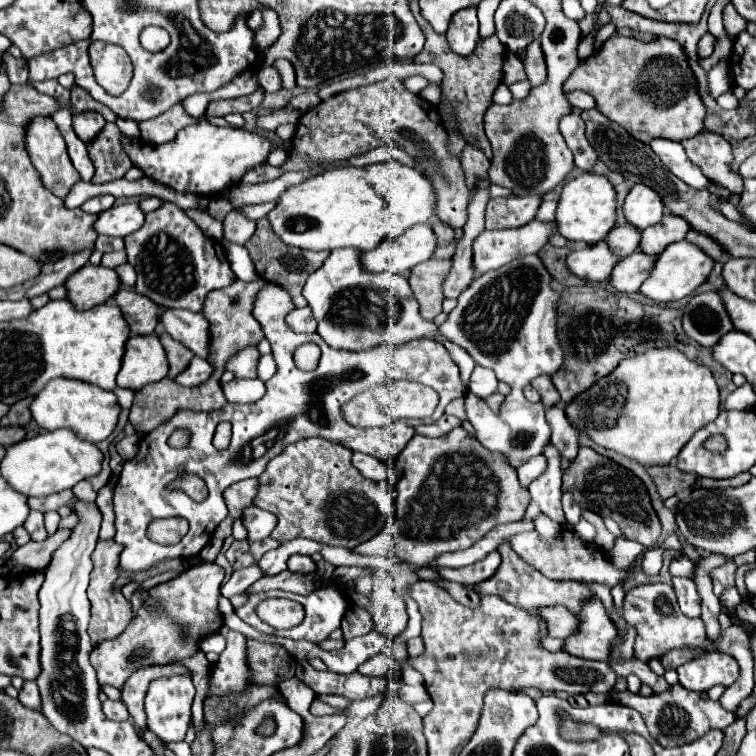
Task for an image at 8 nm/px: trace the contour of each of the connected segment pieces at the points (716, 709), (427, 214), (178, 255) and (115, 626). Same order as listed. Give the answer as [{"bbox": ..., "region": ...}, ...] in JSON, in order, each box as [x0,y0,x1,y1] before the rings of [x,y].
[{"bbox":[615,683,735,747],"region":[[[679,683],[673,685],[665,693],[651,695],[651,697],[633,695],[629,691],[615,693],[615,701],[639,711],[641,717],[645,719],[645,725],[647,725],[651,737],[657,739],[663,747],[679,747],[679,745],[693,743],[693,741],[701,739],[705,733],[709,733],[711,729],[725,729],[735,721],[735,713],[725,711],[719,705],[719,701],[711,701],[705,693],[685,691],[685,687],[681,687]]]},{"bbox":[267,161,433,251],"region":[[[397,161],[373,163],[367,167],[343,167],[317,173],[299,185],[293,185],[281,193],[273,211],[267,219],[279,239],[291,247],[309,251],[333,251],[341,247],[353,247],[359,251],[369,251],[377,247],[383,239],[397,237],[415,223],[427,223],[433,219],[433,187],[431,183],[413,167],[401,165]]]},{"bbox":[125,201,237,311],"region":[[[163,201],[159,209],[147,213],[143,227],[125,237],[125,253],[127,261],[137,271],[135,289],[161,307],[201,311],[209,291],[223,289],[237,279],[223,245],[209,239],[197,223],[171,201]]]},{"bbox":[87,539,131,645],"region":[[[113,539],[109,541],[97,541],[97,547],[93,551],[93,571],[91,571],[91,583],[87,589],[89,601],[91,601],[91,623],[89,623],[89,637],[93,645],[99,645],[105,639],[113,639],[117,635],[121,635],[129,621],[131,621],[131,605],[125,601],[125,597],[121,595],[121,591],[113,591],[111,585],[117,579],[117,563],[119,563],[119,553],[121,553],[121,545],[113,543]]]}]

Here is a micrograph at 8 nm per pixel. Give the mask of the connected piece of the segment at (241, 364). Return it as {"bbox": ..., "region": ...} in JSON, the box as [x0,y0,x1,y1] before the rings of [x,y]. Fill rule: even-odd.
{"bbox":[227,347,259,377],"region":[[[245,347],[229,359],[227,371],[233,371],[235,377],[257,377],[257,359],[259,351],[255,347]]]}

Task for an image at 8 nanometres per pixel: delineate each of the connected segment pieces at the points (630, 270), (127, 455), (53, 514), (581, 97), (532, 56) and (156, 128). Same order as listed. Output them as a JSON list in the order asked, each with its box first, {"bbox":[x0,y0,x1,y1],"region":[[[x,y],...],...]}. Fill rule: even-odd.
[{"bbox":[609,251,653,293],"region":[[[635,251],[615,263],[609,275],[609,283],[621,291],[621,293],[635,293],[637,287],[645,281],[645,275],[649,275],[649,267],[653,267],[651,255],[645,255],[641,251]]]},{"bbox":[116,434,139,461],"region":[[[136,434],[126,436],[116,444],[116,450],[123,459],[123,461],[128,461],[133,459],[137,454],[139,446],[139,437]]]},{"bbox":[44,511,60,535],"region":[[[50,511],[44,514],[44,525],[48,535],[53,535],[58,530],[60,519],[56,511]]]},{"bbox":[565,91,595,109],"region":[[[573,91],[573,93],[565,93],[567,101],[579,109],[593,109],[595,107],[595,99],[583,91]]]},{"bbox":[523,41,547,85],"region":[[[533,41],[527,47],[527,51],[523,55],[523,67],[525,67],[527,79],[529,79],[531,85],[541,85],[545,81],[547,67],[545,67],[545,57],[543,57],[539,41]]]},{"bbox":[139,103,200,143],"region":[[[177,103],[177,107],[171,107],[165,115],[149,121],[139,121],[139,131],[141,139],[145,139],[147,143],[165,143],[171,141],[179,129],[200,121],[186,114],[181,103]]]}]

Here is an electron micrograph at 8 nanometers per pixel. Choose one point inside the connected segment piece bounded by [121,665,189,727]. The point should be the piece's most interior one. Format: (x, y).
(135, 687)

